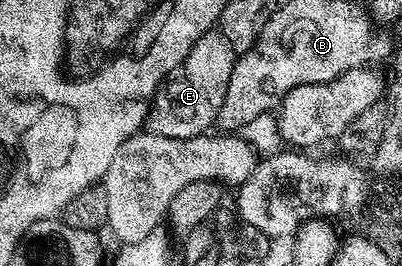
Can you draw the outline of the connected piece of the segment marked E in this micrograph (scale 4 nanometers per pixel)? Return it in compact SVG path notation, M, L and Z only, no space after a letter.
M221 30L204 32L195 42L195 46L191 46L181 65L165 79L165 83L154 94L149 105L148 131L179 139L208 133L216 125L219 108L223 106L223 98L227 95L227 84L231 82L234 59L234 46Z

